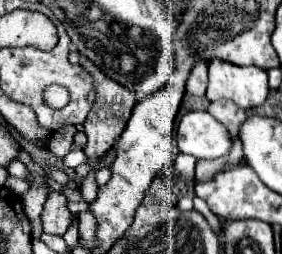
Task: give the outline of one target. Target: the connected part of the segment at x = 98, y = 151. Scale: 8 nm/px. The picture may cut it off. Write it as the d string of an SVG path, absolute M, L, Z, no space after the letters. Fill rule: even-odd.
M82 58L82 68L86 72L90 72L92 80L94 80L94 92L96 92L96 98L94 98L94 104L92 104L92 110L84 122L84 132L88 136L88 144L84 148L88 160L96 160L100 158L104 152L108 152L116 138L122 134L122 130L126 128L128 124L128 118L132 114L132 108L134 108L134 102L136 102L136 96L134 92L130 92L128 88L122 88L116 80L110 80L102 70L98 70L88 58Z

